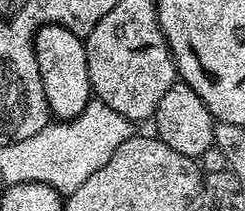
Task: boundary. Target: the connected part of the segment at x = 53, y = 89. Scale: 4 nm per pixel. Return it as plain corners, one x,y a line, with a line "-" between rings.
46,21
33,32
33,51
39,64
39,80
43,84
43,96
47,96
50,115
64,120
78,114
91,101
87,52
82,35
62,23

